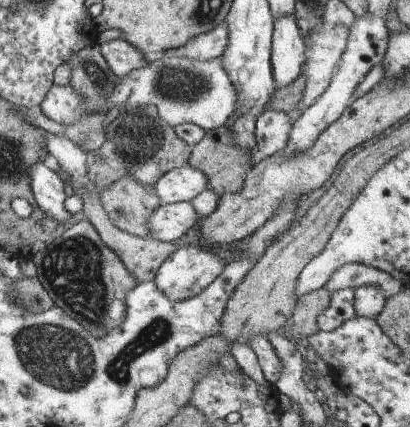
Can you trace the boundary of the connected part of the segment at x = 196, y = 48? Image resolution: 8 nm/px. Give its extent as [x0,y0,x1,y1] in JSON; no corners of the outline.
[168,25,228,61]

